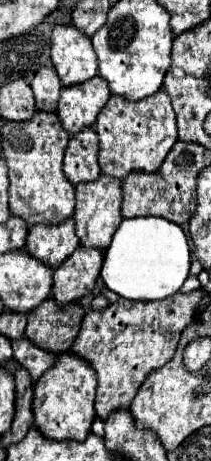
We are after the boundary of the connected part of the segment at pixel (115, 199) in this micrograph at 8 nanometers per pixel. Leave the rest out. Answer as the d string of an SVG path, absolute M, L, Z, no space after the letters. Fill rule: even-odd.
M101 175L97 181L77 185L75 193L77 193L77 205L75 205L73 221L75 221L75 233L79 237L79 245L105 251L111 243L113 233L117 231L119 223L123 221L123 217L121 217L121 181L117 181L115 177Z

